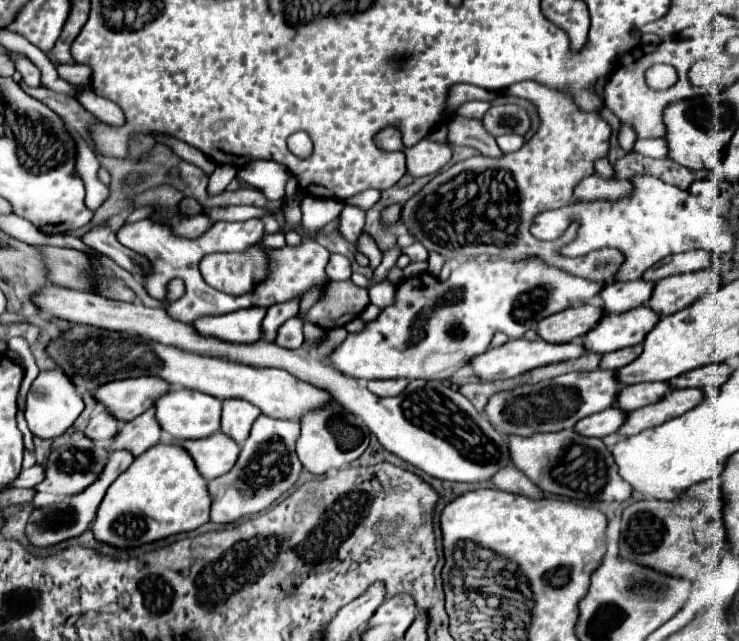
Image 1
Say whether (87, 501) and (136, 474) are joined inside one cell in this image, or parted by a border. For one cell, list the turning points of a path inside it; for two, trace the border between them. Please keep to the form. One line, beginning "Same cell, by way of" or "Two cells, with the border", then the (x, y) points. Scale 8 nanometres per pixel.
Two cells, with the border (91, 527), (96, 517), (96, 510), (98, 510), (98, 506), (106, 495), (107, 489), (123, 471), (126, 471), (133, 464), (136, 458)

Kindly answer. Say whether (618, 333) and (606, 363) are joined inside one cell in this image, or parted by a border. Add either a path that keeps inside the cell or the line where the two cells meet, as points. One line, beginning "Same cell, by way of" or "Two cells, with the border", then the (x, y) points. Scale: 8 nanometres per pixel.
Two cells, with the border (602, 354), (612, 353), (618, 351), (619, 349), (624, 349), (625, 347), (632, 347), (633, 345), (638, 345), (639, 343), (642, 343)

